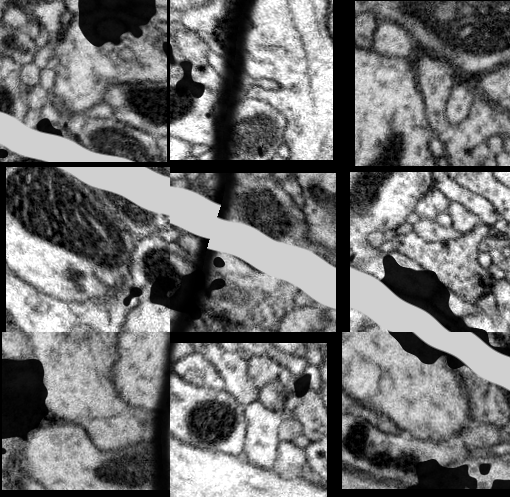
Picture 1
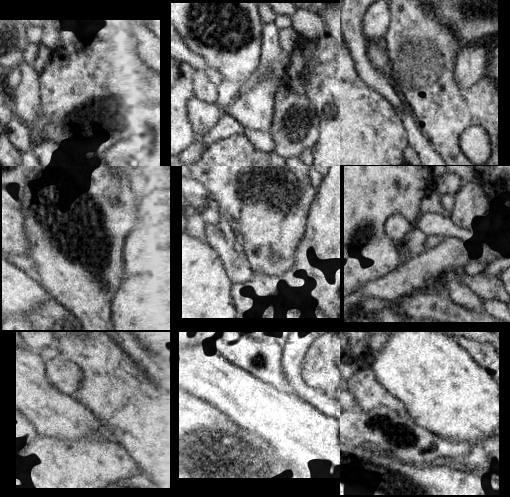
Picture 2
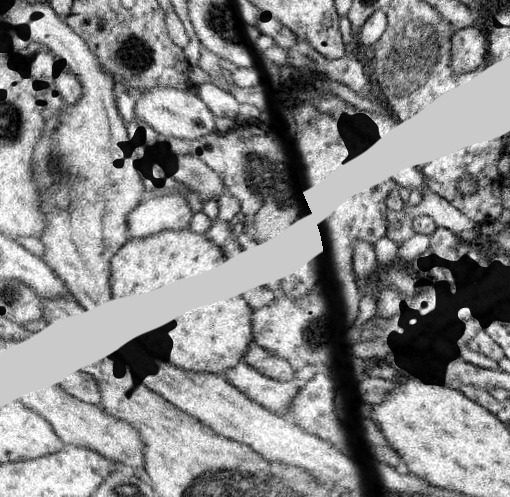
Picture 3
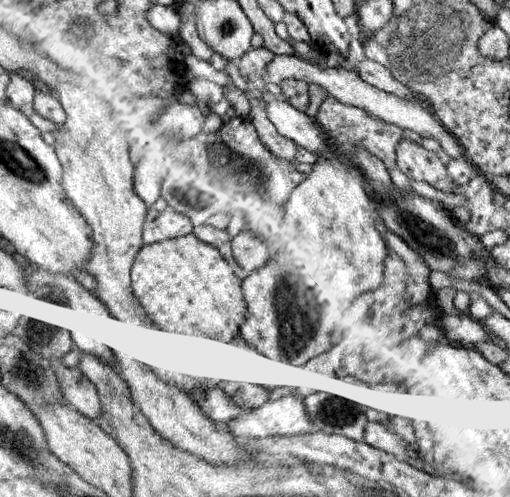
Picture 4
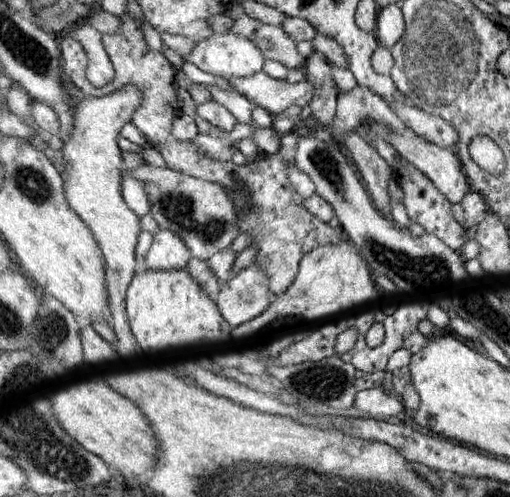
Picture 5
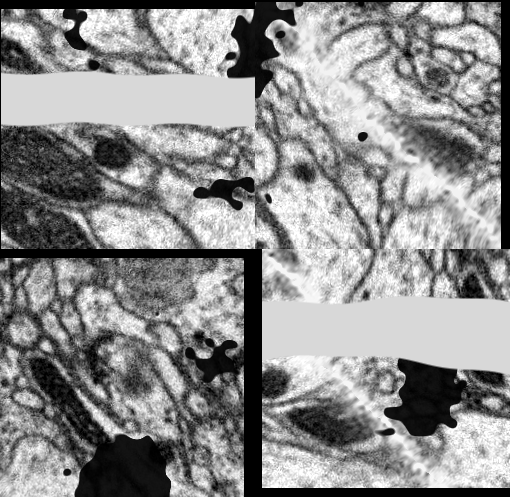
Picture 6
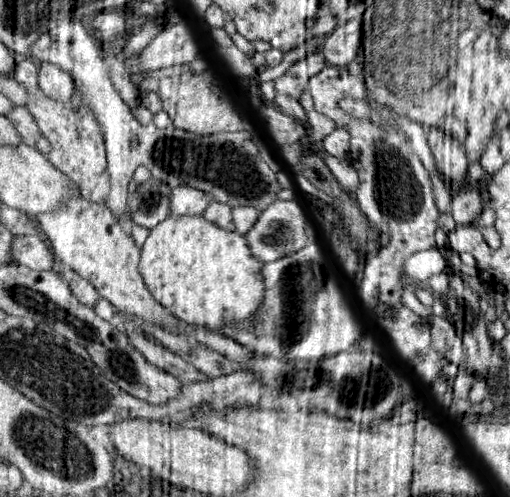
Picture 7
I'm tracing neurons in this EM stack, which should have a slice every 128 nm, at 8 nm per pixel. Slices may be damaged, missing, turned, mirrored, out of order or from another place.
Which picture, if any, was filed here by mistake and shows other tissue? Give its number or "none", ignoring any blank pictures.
none

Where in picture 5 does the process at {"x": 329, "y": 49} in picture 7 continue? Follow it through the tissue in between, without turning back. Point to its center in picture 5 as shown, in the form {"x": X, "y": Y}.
{"x": 391, "y": 25}

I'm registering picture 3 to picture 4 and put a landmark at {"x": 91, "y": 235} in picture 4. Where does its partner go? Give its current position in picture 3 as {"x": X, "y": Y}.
{"x": 72, "y": 217}

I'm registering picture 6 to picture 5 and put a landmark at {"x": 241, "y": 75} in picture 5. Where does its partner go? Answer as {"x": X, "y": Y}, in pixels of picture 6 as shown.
{"x": 473, "y": 35}

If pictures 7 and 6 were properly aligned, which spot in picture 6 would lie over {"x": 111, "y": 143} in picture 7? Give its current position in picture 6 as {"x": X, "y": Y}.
{"x": 340, "y": 129}

